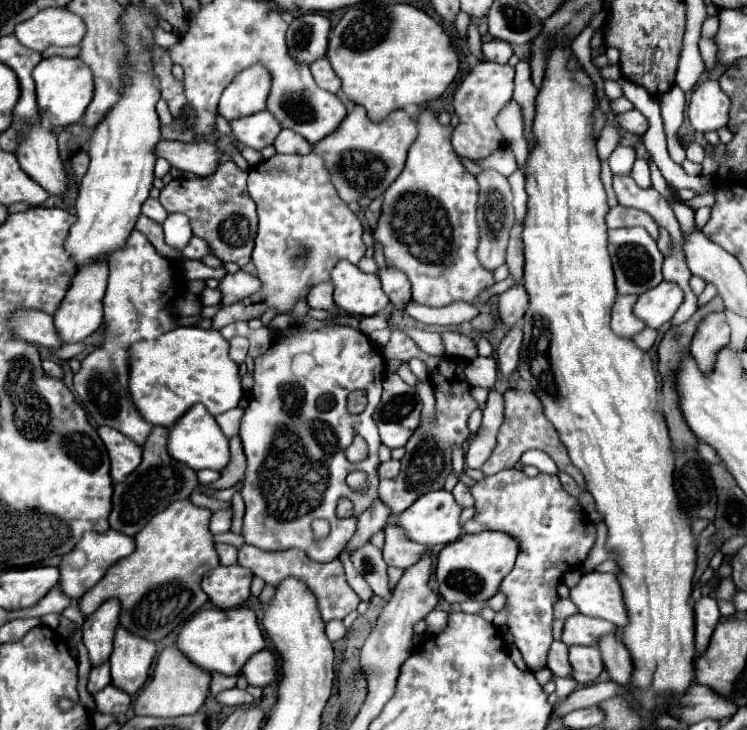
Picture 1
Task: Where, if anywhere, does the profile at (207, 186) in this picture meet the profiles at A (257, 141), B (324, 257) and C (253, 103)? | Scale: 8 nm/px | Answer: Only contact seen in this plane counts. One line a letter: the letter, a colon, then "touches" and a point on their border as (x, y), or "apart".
A: apart
B: touches (257, 216)
C: apart

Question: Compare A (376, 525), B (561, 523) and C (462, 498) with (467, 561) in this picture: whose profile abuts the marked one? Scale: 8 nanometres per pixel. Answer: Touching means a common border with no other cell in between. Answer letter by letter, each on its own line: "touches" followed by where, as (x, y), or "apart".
A: apart
B: touches (506, 534)
C: apart

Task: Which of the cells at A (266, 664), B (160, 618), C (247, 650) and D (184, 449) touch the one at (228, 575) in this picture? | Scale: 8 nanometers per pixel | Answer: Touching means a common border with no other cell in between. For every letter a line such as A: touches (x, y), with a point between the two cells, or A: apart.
A: apart
B: touches (202, 579)
C: touches (228, 608)
D: apart

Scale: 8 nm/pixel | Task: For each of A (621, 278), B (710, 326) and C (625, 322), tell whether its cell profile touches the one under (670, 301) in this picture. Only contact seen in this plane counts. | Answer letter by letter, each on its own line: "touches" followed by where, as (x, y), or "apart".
A: touches (651, 287)
B: apart
C: touches (635, 314)

